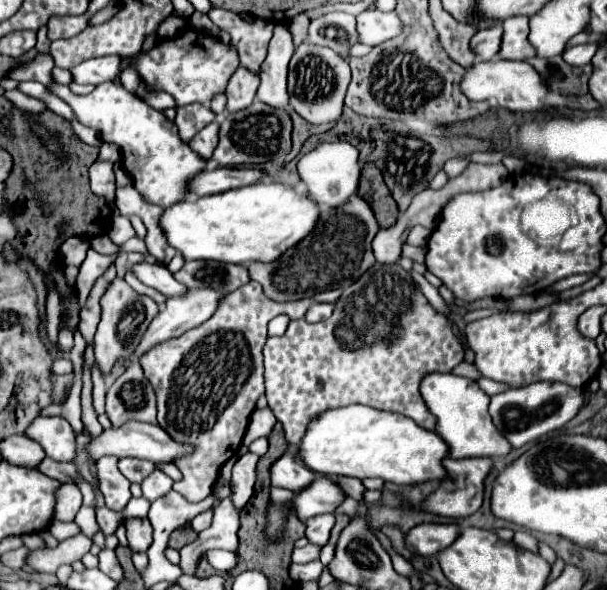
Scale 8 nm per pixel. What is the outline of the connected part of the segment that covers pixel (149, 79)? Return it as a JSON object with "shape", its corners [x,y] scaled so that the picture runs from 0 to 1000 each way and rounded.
{"shape":[[[305,47],[301,58],[265,68],[249,85],[232,85],[219,98],[199,98],[196,115],[206,119],[213,108],[222,112],[232,139],[245,153],[269,153],[288,166],[288,180],[308,176],[344,176],[357,159],[371,156],[381,125],[394,115],[394,92],[384,75],[367,75],[357,61],[325,47]]]}

